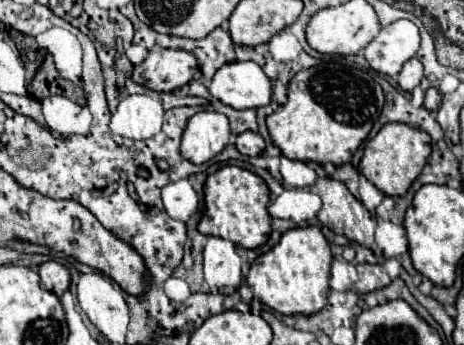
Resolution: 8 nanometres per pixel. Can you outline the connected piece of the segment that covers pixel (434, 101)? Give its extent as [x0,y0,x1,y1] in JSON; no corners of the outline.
[424,87,442,111]

